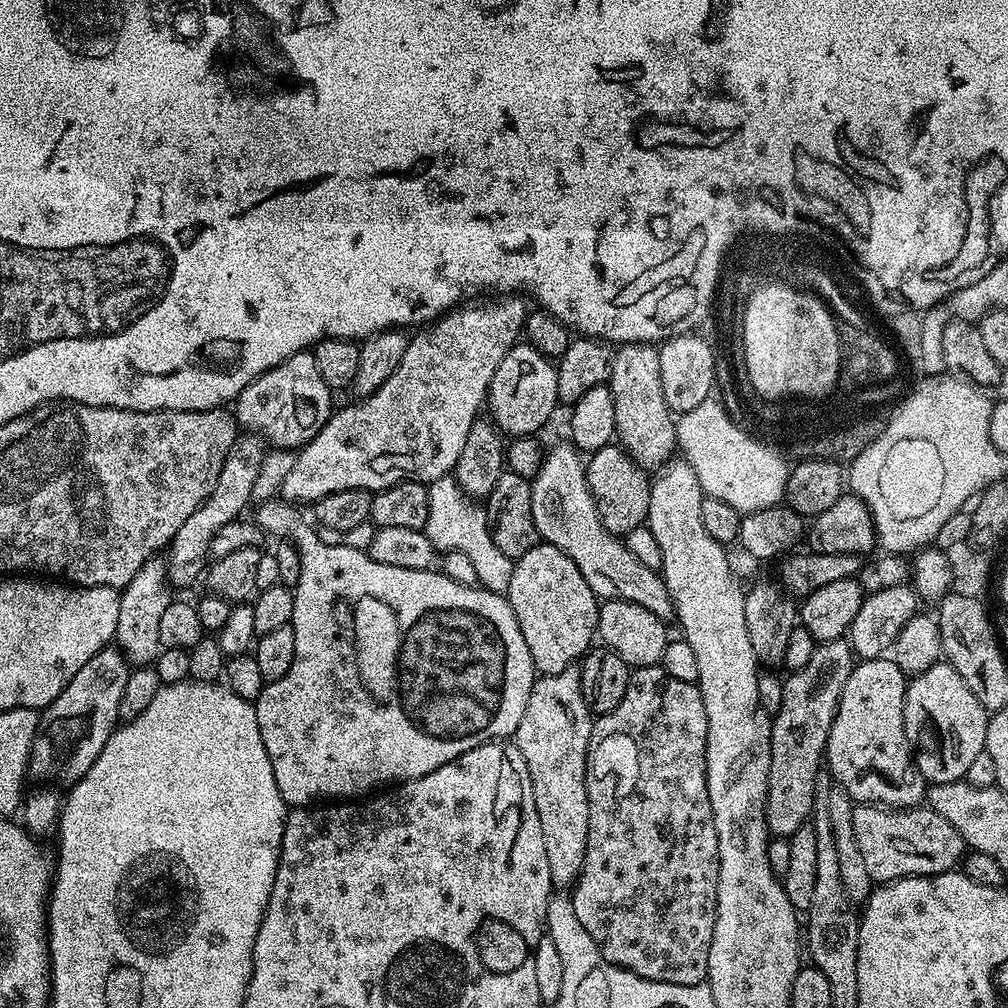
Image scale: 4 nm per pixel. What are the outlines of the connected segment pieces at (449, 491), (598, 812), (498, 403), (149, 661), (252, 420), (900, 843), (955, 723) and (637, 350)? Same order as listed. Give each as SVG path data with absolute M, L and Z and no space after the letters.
M451 475L436 480L428 488L429 512L424 533L441 553L461 552L463 559L478 570L478 581L492 592L507 593L514 571L514 561L499 550L492 537L490 520L484 517L485 509L479 508L477 501L468 496Z
M640 666L633 671L626 692L622 694L622 700L618 702L612 710L604 716L596 716L590 728L588 737L588 765L584 775L586 782L586 794L588 795L588 837L584 843L584 863L580 866L580 871L571 885L570 895L574 914L578 914L578 922L586 926L586 934L594 938L596 945L600 947L601 954L604 955L611 964L616 964L620 968L629 968L634 974L638 974L647 980L657 980L658 982L674 982L675 984L702 984L705 983L708 973L708 946L712 940L712 917L716 901L716 854L718 852L718 842L716 831L714 830L714 818L710 810L710 798L708 797L708 787L706 786L706 712L702 706L702 694L696 684L682 682L670 674L666 674L659 666Z
M527 342L514 344L498 364L491 379L486 402L491 419L503 435L512 438L534 436L558 404L555 363Z
M160 558L145 560L142 570L138 570L138 574L134 574L132 581L120 592L120 609L114 644L123 654L124 661L132 668L155 665L156 655L161 650L158 626L161 625L162 614L165 613L170 601L168 595L170 584L167 563L163 559L156 559Z
M311 351L299 352L250 382L235 398L234 415L241 429L255 434L265 445L299 450L326 426L334 411L332 396L333 389L322 378L315 355Z
M860 806L855 809L852 826L860 864L877 885L891 884L903 876L936 876L940 872L953 871L966 852L958 830L954 830L942 814L927 806L907 810Z
M947 662L930 666L930 670L907 681L904 690L904 729L916 758L916 769L924 775L929 785L955 784L967 777L970 762L974 762L974 758L985 751L988 718L989 713L980 705L970 686L962 682L962 674L958 674L958 670L954 670Z
M644 346L617 347L606 380L613 398L615 439L620 439L619 447L640 470L659 469L677 447L674 420L668 417L670 409L661 394L656 362L648 351Z

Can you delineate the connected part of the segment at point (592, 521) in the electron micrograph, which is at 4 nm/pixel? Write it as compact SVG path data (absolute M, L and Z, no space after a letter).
M571 443L556 444L552 449L543 453L540 461L540 468L537 470L534 480L537 485L544 484L544 488L552 496L560 499L560 508L556 504L548 504L548 500L540 494L532 497L532 516L533 524L536 527L539 539L546 544L558 546L558 550L562 550L574 562L574 566L578 566L578 570L582 574L582 578L586 578L586 582L590 586L590 590L594 590L594 594L601 600L625 600L626 602L634 602L638 606L642 606L646 611L654 617L665 618L673 615L672 599L664 585L664 577L659 571L650 566L642 566L642 562L638 562L625 545L617 539L613 533L604 527L604 523L600 521L600 513L596 511L596 501L586 491L585 485L582 483L582 477L585 475L586 468L580 464L581 453L572 446Z

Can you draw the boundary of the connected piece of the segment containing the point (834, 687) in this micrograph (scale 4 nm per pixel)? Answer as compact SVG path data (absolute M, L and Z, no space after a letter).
M841 638L838 640L826 640L815 645L810 658L800 668L795 669L791 673L792 676L789 680L783 681L784 689L782 690L782 706L771 717L772 722L772 737L770 738L770 774L768 775L768 797L766 798L766 806L764 807L764 816L768 819L768 830L773 837L776 838L791 838L798 829L805 827L806 821L804 820L813 815L814 805L816 800L816 775L822 772L822 757L824 754L824 748L828 744L828 735L830 734L830 726L834 722L836 717L836 707L840 701L840 695L842 690L846 686L846 682L850 678L852 669L854 667L854 653L847 641L847 639Z

